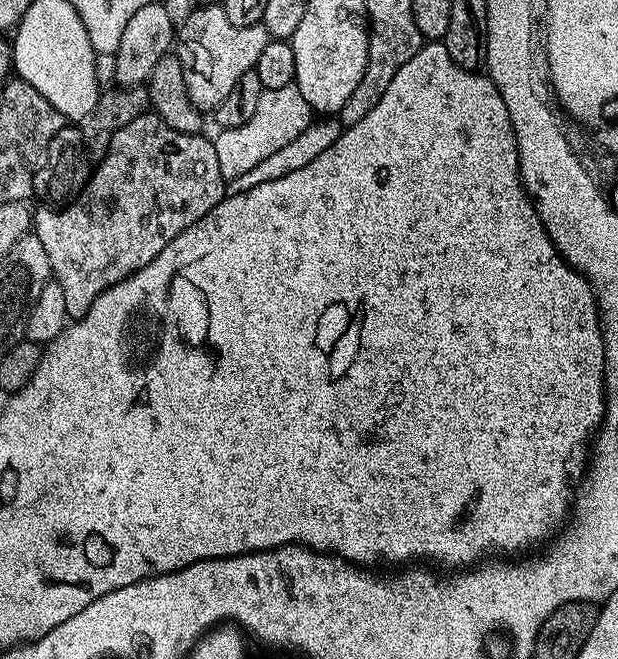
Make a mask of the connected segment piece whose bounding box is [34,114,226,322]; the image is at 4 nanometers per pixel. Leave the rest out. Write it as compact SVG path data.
M145 114L112 133L108 141L108 153L101 158L100 169L87 177L71 203L59 210L37 207L34 212L34 235L46 249L46 258L50 258L52 275L62 286L66 314L72 322L83 318L105 290L154 262L182 230L210 214L226 195L226 181L219 169L215 146L204 134L182 134L166 126L160 116Z

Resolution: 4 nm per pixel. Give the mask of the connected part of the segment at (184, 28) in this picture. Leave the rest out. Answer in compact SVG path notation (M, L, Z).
M219 3L194 9L185 18L184 25L179 25L174 37L174 55L182 62L188 100L201 110L215 110L222 98L234 90L238 78L255 69L258 57L269 39L263 22L254 26L234 26L234 22L226 18L226 10Z

